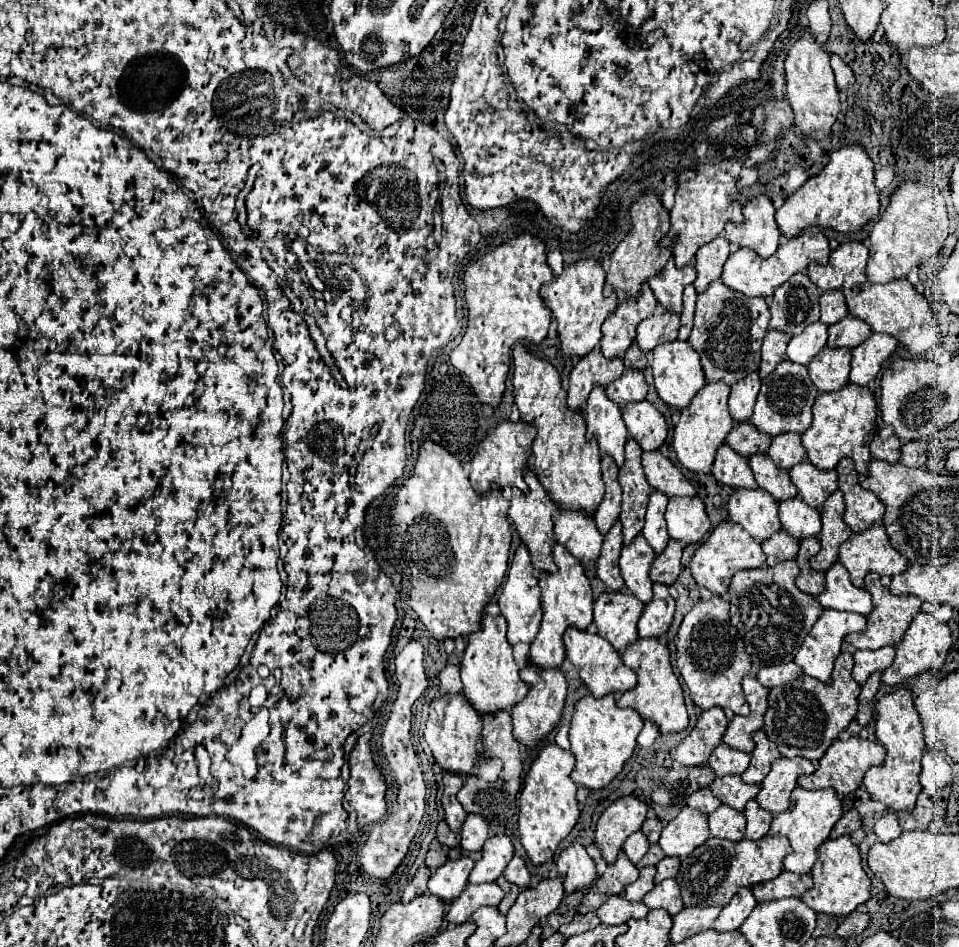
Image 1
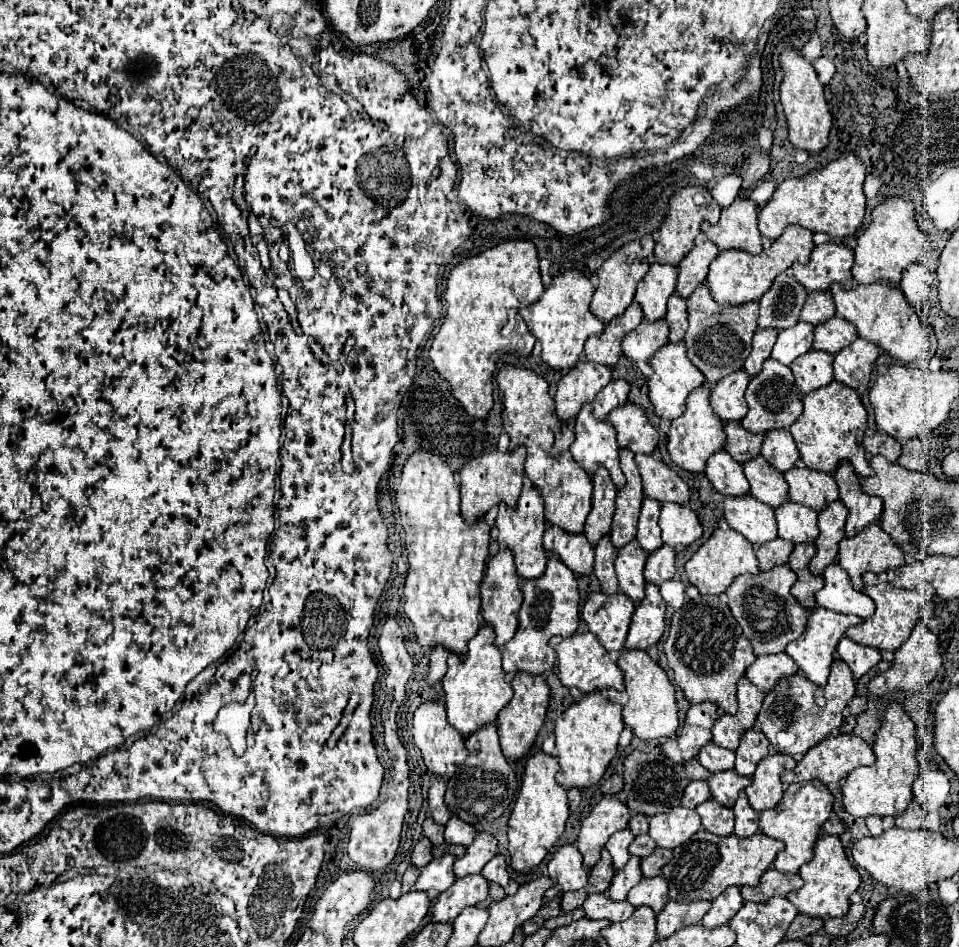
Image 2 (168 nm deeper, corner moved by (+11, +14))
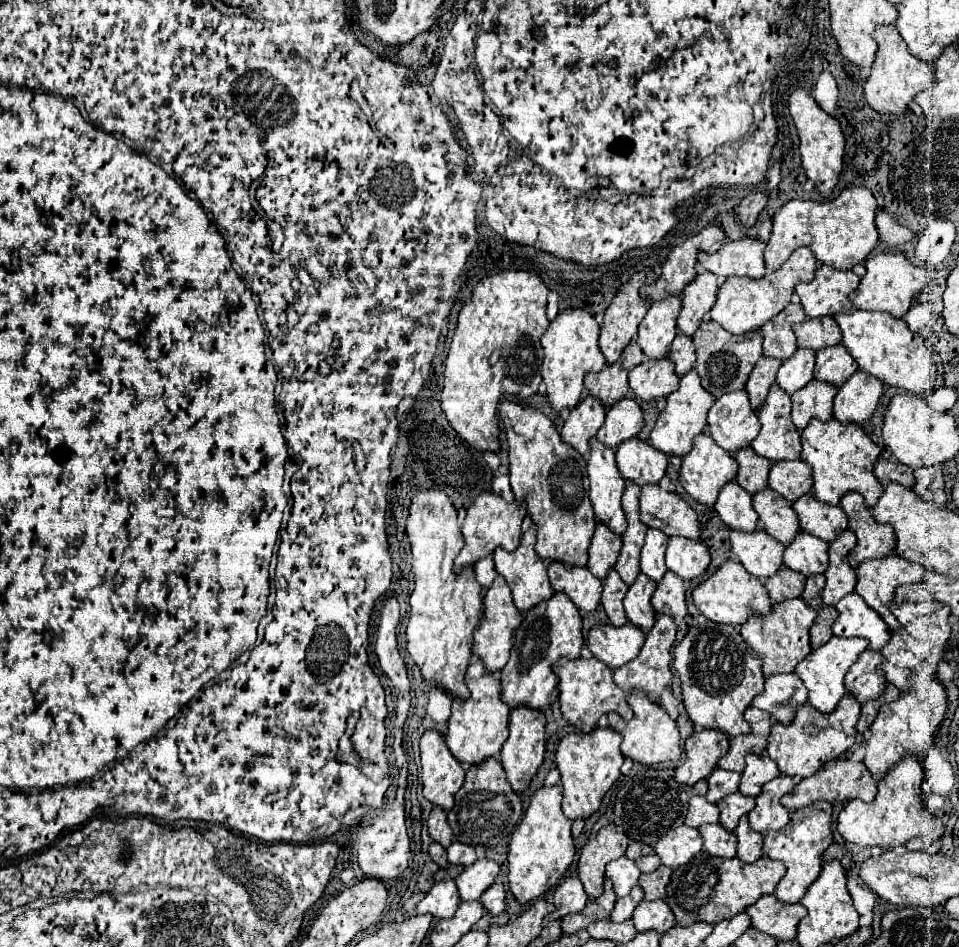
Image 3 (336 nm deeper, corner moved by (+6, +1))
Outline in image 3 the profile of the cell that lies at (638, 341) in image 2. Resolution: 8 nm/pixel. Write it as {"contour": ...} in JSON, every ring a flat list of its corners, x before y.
{"contour":[[665,357,663,361,643,361,631,371,629,387,641,401,657,401,665,399,679,387,679,377,671,369,671,359]]}

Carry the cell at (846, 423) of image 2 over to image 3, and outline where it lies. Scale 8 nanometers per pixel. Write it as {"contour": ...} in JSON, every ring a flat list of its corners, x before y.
{"contour":[[811,421,801,431,801,459,813,469,813,495,829,505,839,505,841,497,849,491,863,495,865,505,871,509,883,495,883,485,873,475,873,467,879,459,881,449,867,437,861,425,839,425,839,421]]}

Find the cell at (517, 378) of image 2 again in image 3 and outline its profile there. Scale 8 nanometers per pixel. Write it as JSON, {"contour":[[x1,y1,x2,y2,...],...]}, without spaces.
{"contour":[[505,401,499,405,499,415,505,425,507,443,509,443,509,477,515,501,525,503,527,515,537,527,537,557,545,563,559,561,567,567,585,567,587,565,587,549,591,545,591,537,595,531,595,517,589,503,589,477,585,459,571,447,561,441,561,435,555,431,553,423,539,413,537,409]]}

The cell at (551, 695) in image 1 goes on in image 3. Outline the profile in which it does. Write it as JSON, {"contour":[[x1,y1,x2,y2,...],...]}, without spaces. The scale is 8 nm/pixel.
{"contour":[[515,709,509,721,509,739,501,749,501,765,515,793,527,791,531,779,537,775,537,769,543,763,543,755,545,755,545,715,535,713,531,709]]}

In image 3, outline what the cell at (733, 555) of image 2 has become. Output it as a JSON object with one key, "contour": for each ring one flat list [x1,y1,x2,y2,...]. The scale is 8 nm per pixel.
{"contour":[[729,559,723,567,719,567,711,579,703,581,693,591,695,607,713,623,727,623,727,625,743,625,751,615,767,615,771,611,771,599,767,589,757,577,745,573,743,565]]}

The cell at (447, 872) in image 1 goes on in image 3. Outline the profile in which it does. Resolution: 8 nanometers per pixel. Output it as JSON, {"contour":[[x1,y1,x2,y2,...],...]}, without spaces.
{"contour":[[445,879,441,883,435,883,427,891,425,899,417,905,415,913,417,915,431,913,433,917,449,919,449,917,455,915,457,905,459,905,459,895,457,895,457,889,455,889,455,881,453,879]]}

